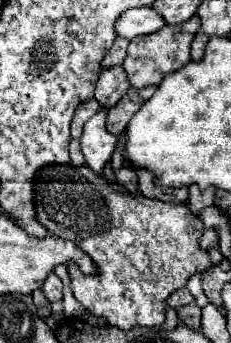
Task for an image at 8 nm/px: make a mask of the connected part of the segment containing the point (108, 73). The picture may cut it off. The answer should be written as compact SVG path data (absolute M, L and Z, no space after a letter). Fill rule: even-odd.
M121 66L107 68L99 76L99 82L95 88L95 100L103 108L111 108L113 104L117 104L125 96L127 88L129 88L129 80L127 80L125 70Z

